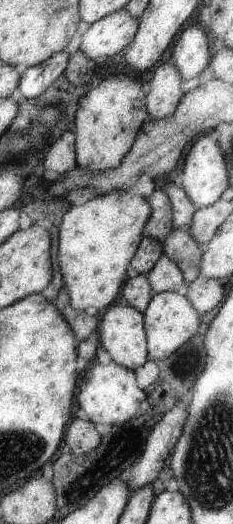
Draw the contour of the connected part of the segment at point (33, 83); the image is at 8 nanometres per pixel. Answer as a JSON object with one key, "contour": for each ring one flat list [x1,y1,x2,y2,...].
{"contour":[[60,52,35,67,23,68,18,83,19,93,27,99,39,97,66,71,69,56,66,52]]}

